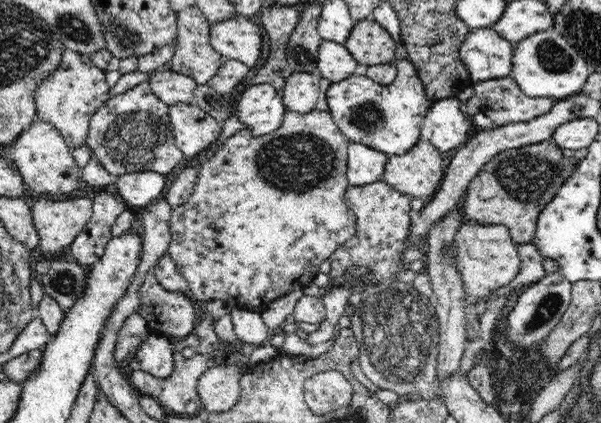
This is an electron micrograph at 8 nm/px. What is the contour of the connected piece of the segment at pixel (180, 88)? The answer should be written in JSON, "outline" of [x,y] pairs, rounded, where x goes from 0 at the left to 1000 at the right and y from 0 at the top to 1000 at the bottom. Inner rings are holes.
{"outline":[[[266,163],[255,170],[248,196],[251,213],[280,253],[295,243],[324,243],[324,210],[329,199],[316,180]]]}

